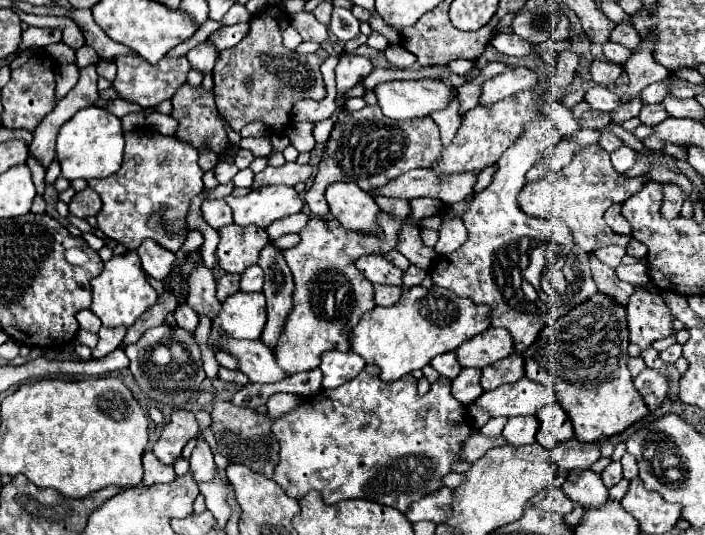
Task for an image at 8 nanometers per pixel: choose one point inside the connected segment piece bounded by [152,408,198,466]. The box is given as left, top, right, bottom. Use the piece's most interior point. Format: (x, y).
(182, 426)

